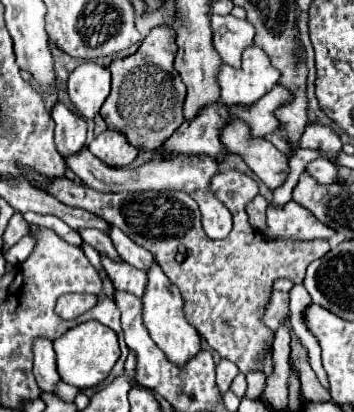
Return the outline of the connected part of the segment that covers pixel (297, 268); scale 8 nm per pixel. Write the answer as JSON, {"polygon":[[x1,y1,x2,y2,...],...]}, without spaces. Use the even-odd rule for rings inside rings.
{"polygon":[[21,169,21,173,25,173,25,177,41,183,41,189,45,189,47,193,51,193,53,197,57,197,61,203,69,205,69,207,81,207,85,211,91,211,97,217,103,217,105,221,109,221,111,225,119,227,127,237,131,237,137,245,145,247,147,251,151,251,157,257,159,267,163,269,163,273,169,277,171,283,175,283,181,291,181,297,185,301,185,317,187,321,199,331,199,335,209,343,209,347,213,351,217,351,221,357,233,361,241,373,247,373,251,369,263,369,265,375,271,373,271,357,265,357,263,361,257,361,263,355,263,345,271,343,271,331,261,323,261,315,263,309,269,301,269,293,271,287,277,279,289,279,293,283,303,283,305,279,305,271,309,267,309,263,313,263,315,259,323,257,325,253,329,253,331,245,325,239,313,239,313,241,271,241,267,237,261,237,259,231,255,231,249,225,249,217,247,217,247,203,253,201,255,195,259,195,259,187,257,183,235,171,235,169,227,169,227,171,219,171,211,177,211,191,213,195,231,211,233,215,233,229,225,239,209,239,199,223,201,215,197,209,197,203,185,193,185,191,171,191,171,193,129,193,127,197,117,201,115,193,97,193,91,187,83,187,77,185,73,181,69,181,67,177,57,177,57,179,49,179,43,177,41,173,37,173,35,169]]}

